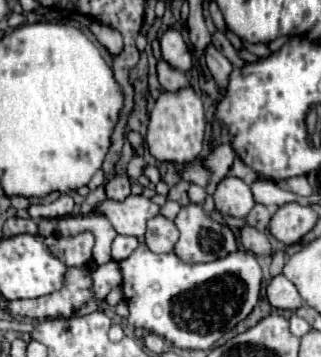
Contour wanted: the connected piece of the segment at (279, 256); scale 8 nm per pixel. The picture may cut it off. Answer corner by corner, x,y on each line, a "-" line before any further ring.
276,250
272,256
272,262
270,265
270,274
272,277
278,276
282,272
285,264
285,252
284,250

